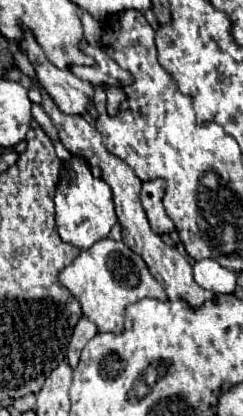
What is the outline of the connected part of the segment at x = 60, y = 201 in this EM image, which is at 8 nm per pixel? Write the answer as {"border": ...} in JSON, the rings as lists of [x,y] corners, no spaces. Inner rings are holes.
{"border":[[[81,156],[61,162],[59,184],[55,190],[55,220],[57,232],[63,242],[77,246],[79,250],[91,248],[97,240],[107,238],[113,224],[117,224],[113,208],[113,192],[105,180],[97,180],[91,174],[89,164]]]}

